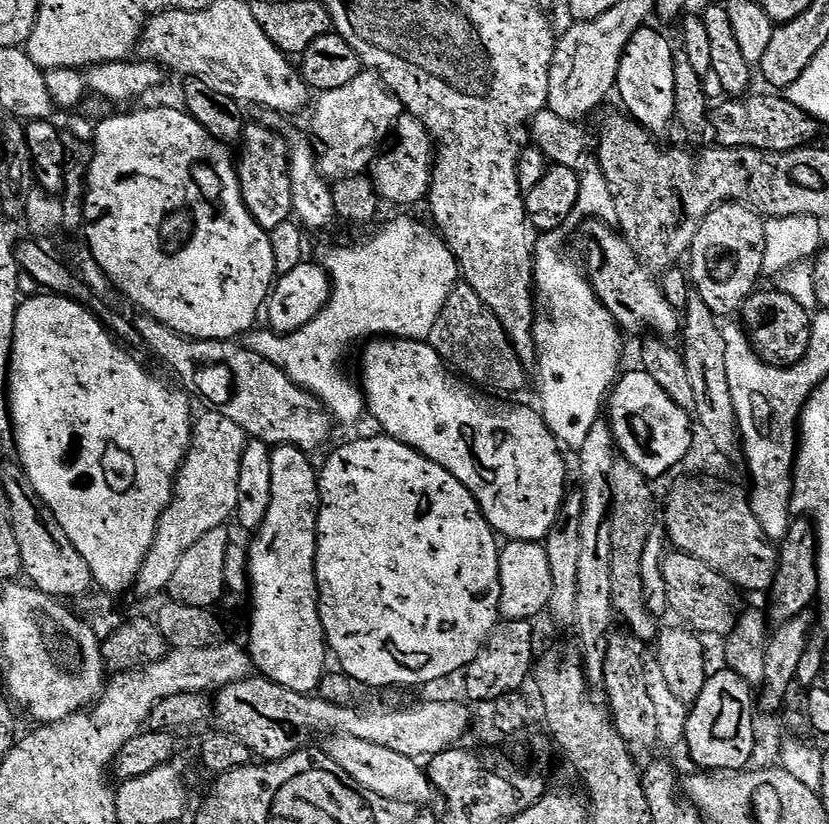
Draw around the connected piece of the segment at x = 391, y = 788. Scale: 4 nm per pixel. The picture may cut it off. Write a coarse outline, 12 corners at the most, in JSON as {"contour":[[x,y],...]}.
{"contour":[[332,736],[327,761],[380,799],[425,806],[434,797],[415,759]]}

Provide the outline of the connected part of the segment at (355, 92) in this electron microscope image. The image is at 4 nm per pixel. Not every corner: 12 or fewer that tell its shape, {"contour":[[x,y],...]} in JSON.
{"contour":[[361,71],[319,93],[310,136],[326,180],[365,173],[404,112]]}

